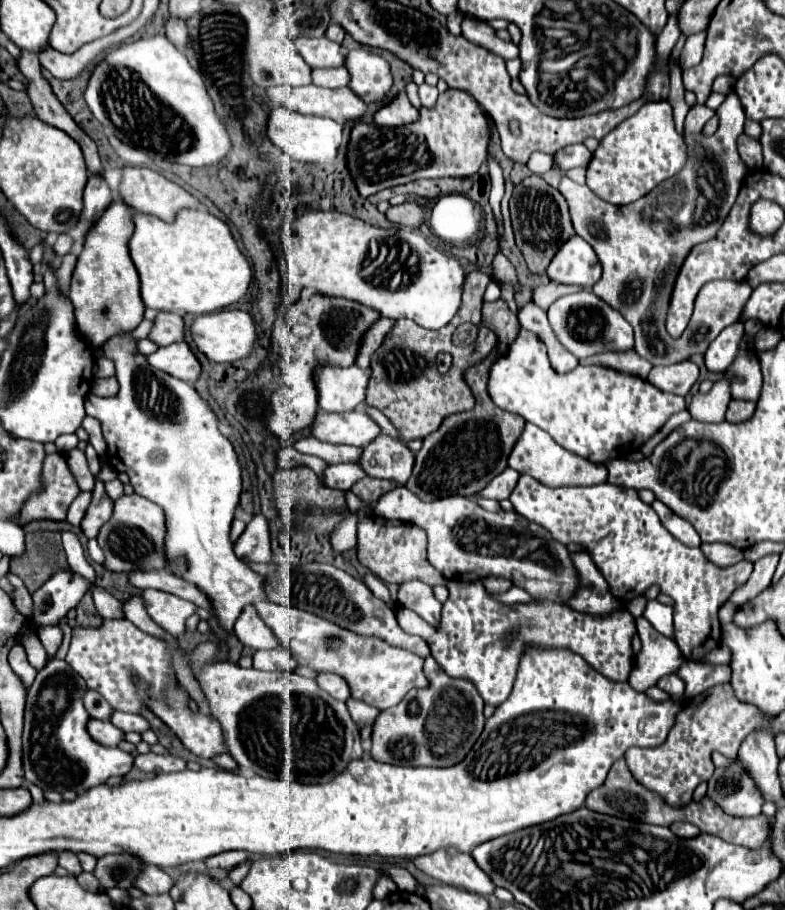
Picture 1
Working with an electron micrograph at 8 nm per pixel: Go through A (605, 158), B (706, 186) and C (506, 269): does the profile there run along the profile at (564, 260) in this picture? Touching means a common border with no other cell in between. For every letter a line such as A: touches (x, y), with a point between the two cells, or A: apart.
A: apart
B: touches (596, 255)
C: apart

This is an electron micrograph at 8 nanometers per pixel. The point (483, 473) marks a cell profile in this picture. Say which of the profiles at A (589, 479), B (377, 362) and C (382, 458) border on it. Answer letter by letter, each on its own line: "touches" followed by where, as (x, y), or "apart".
A: touches (514, 444)
B: touches (469, 388)
C: touches (412, 469)

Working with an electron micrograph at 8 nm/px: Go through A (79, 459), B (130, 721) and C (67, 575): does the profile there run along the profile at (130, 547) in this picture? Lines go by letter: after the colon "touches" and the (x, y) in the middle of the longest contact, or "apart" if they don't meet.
A: apart
B: apart
C: apart

